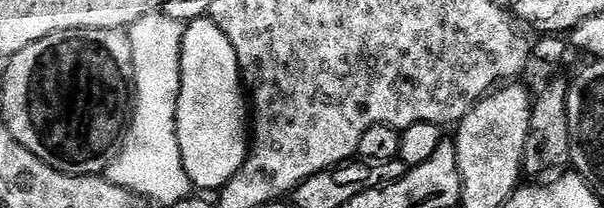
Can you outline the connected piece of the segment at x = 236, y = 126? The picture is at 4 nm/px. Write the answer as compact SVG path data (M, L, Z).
M211 16L187 22L180 52L180 95L176 108L176 134L182 163L189 181L197 190L219 191L244 165L250 148L250 105L240 76L238 55Z

